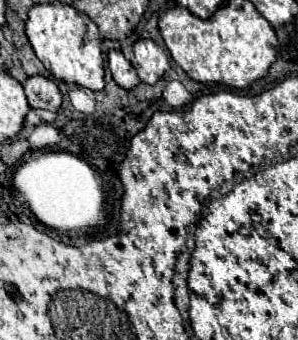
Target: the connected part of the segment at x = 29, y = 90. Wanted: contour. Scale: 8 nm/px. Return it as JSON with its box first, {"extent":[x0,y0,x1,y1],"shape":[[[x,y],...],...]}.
{"extent":[24,76,62,112],"shape":[[[30,76],[24,82],[26,98],[30,102],[30,108],[44,108],[50,112],[58,112],[62,106],[62,92],[56,86],[56,82],[44,78],[44,76]]]}

